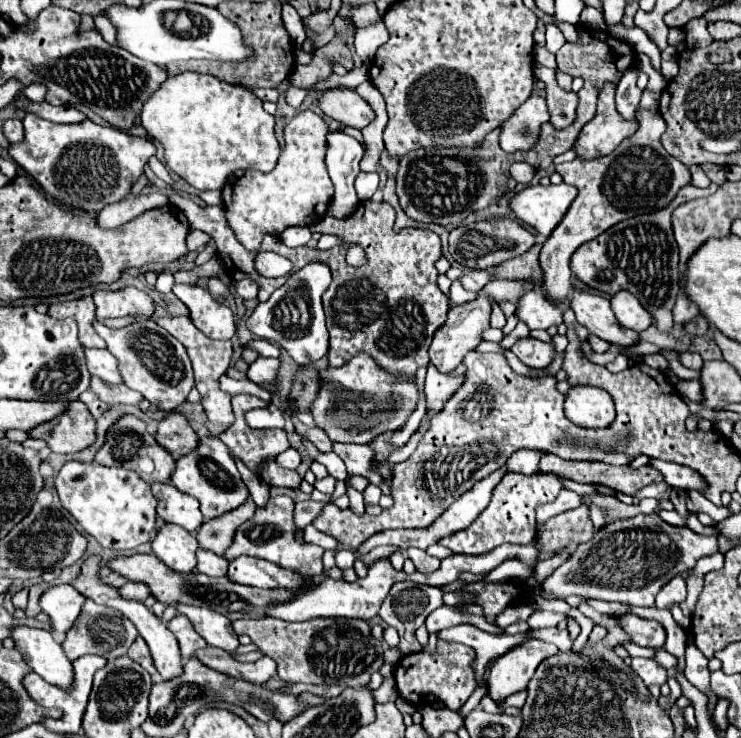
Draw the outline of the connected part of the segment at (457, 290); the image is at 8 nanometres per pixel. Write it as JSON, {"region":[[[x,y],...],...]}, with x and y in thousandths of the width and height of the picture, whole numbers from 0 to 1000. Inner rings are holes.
{"region":[[[619,379],[611,381],[607,389],[607,407],[613,412],[626,412],[644,404],[644,396],[628,393]]]}

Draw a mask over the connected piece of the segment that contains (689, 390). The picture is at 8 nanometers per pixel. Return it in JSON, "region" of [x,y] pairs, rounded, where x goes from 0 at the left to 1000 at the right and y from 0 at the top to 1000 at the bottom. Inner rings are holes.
{"region":[[[916,512],[914,515],[914,531],[924,539],[930,539],[933,545],[946,545],[946,520],[943,515],[922,515]]]}

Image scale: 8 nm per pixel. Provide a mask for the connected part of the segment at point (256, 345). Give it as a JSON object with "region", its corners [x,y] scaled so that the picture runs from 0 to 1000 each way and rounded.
{"region":[[[344,461],[331,466],[331,472],[341,472],[355,484],[374,485],[378,481],[378,470],[374,466],[364,465],[359,461]]]}

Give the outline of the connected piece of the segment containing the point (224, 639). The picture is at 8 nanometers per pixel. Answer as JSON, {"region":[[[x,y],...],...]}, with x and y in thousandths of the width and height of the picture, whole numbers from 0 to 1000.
{"region":[[[239,818],[236,821],[242,832],[252,835],[255,843],[260,846],[263,856],[282,873],[282,875],[290,875],[290,878],[298,878],[298,881],[306,881],[306,883],[317,883],[317,878],[323,875],[323,867],[320,867],[320,859],[314,856],[314,851],[309,854],[312,843],[282,827],[282,824],[271,824],[271,821],[255,821],[255,818]]]}

